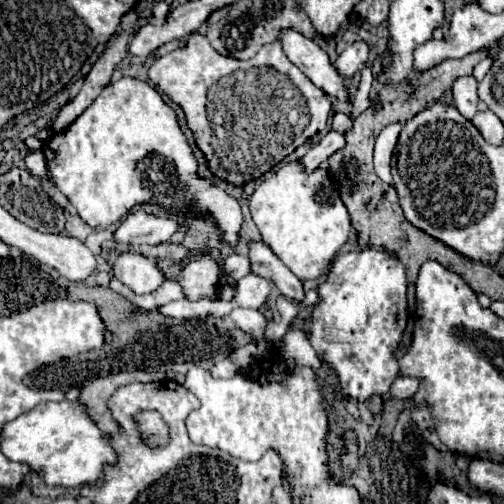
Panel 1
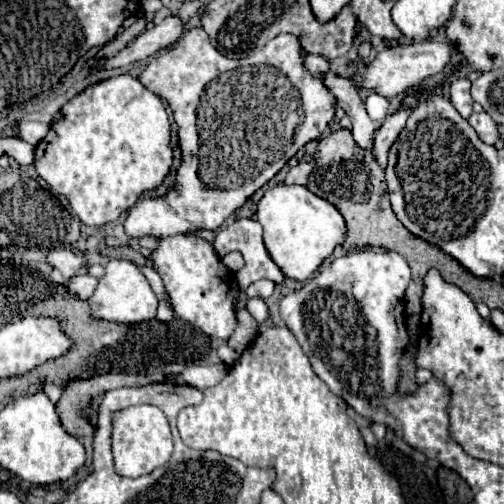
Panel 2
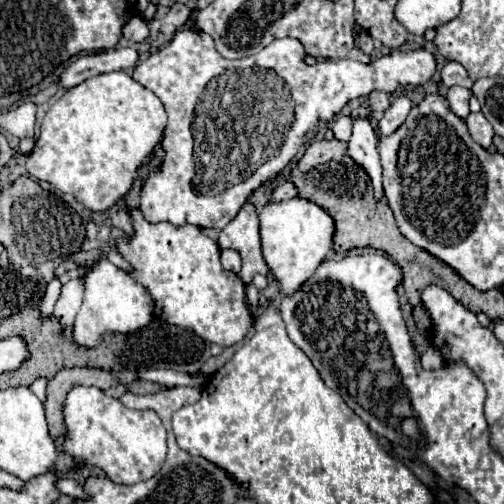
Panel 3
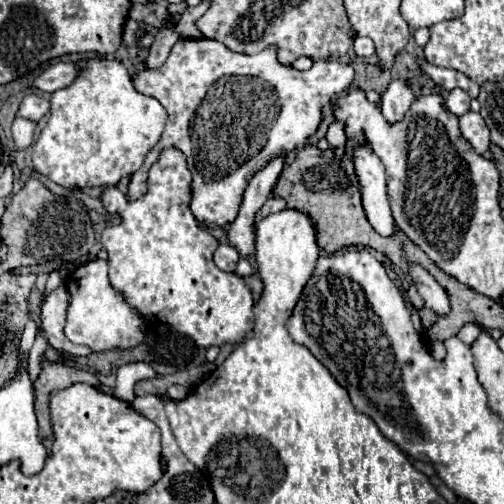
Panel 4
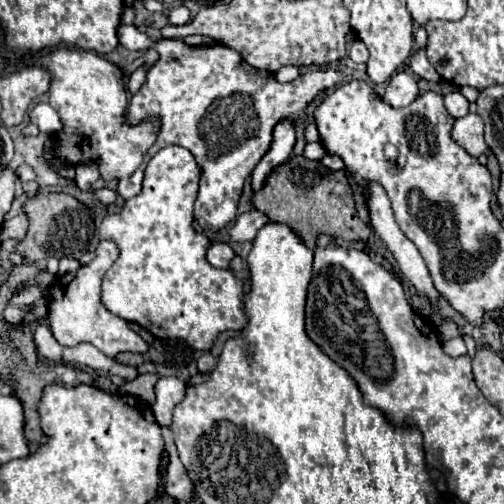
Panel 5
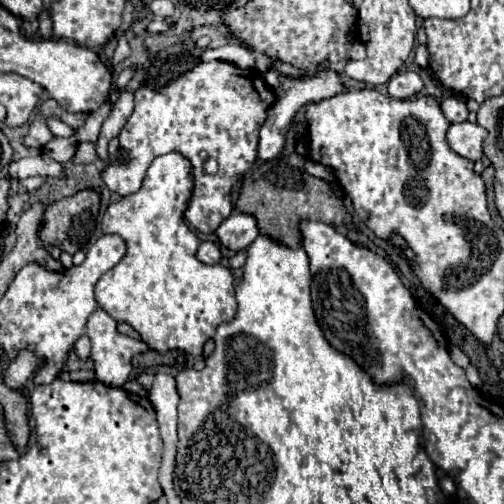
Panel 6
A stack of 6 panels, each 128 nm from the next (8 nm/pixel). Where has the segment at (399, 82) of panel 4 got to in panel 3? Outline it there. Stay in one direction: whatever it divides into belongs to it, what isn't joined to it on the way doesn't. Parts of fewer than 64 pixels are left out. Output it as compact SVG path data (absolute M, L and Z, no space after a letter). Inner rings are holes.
M396 96L390 104L390 108L380 118L380 130L382 134L392 134L408 116L412 108L412 100L408 96Z

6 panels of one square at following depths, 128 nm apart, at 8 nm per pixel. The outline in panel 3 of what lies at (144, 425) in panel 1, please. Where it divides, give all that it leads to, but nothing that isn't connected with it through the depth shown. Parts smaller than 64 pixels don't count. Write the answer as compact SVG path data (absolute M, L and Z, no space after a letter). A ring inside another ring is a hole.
M74 386L64 400L64 424L66 424L66 440L64 440L64 452L72 456L78 466L74 472L80 472L82 466L88 468L98 468L102 470L112 482L116 484L138 484L144 480L150 480L160 472L164 458L166 458L166 430L158 418L156 412L152 410L132 410L120 404L118 398L106 396L102 390L92 388L92 386Z

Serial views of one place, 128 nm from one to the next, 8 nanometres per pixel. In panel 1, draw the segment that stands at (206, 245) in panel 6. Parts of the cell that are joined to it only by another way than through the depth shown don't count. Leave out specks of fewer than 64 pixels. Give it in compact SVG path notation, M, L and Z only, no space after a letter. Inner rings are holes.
M230 254L226 260L224 260L224 268L226 272L234 278L234 280L240 280L244 278L248 272L250 272L250 262L246 256L242 254Z

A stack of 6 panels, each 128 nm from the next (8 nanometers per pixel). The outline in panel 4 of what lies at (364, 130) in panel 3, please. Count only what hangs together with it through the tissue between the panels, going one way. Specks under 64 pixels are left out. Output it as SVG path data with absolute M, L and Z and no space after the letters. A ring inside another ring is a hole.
M362 146L356 150L354 166L356 166L356 176L360 180L362 206L368 222L380 236L394 236L396 224L386 196L386 178L384 178L382 162L368 146Z

